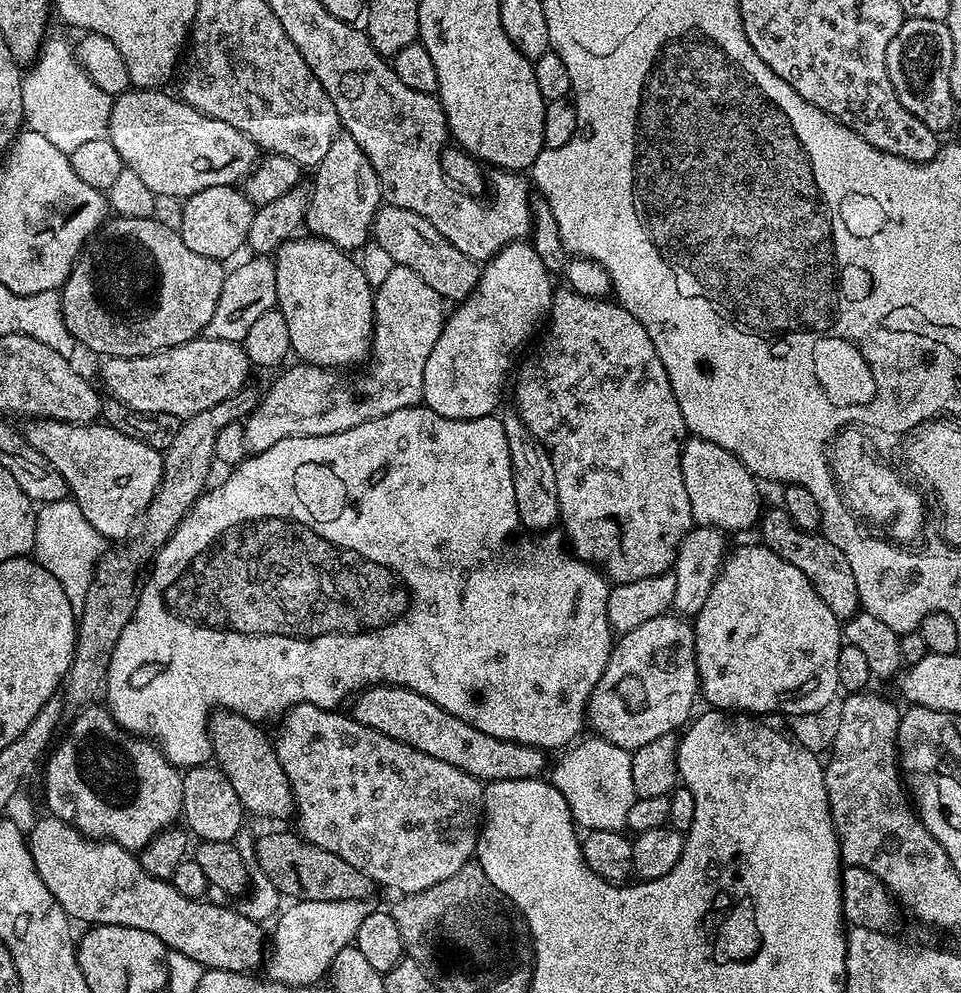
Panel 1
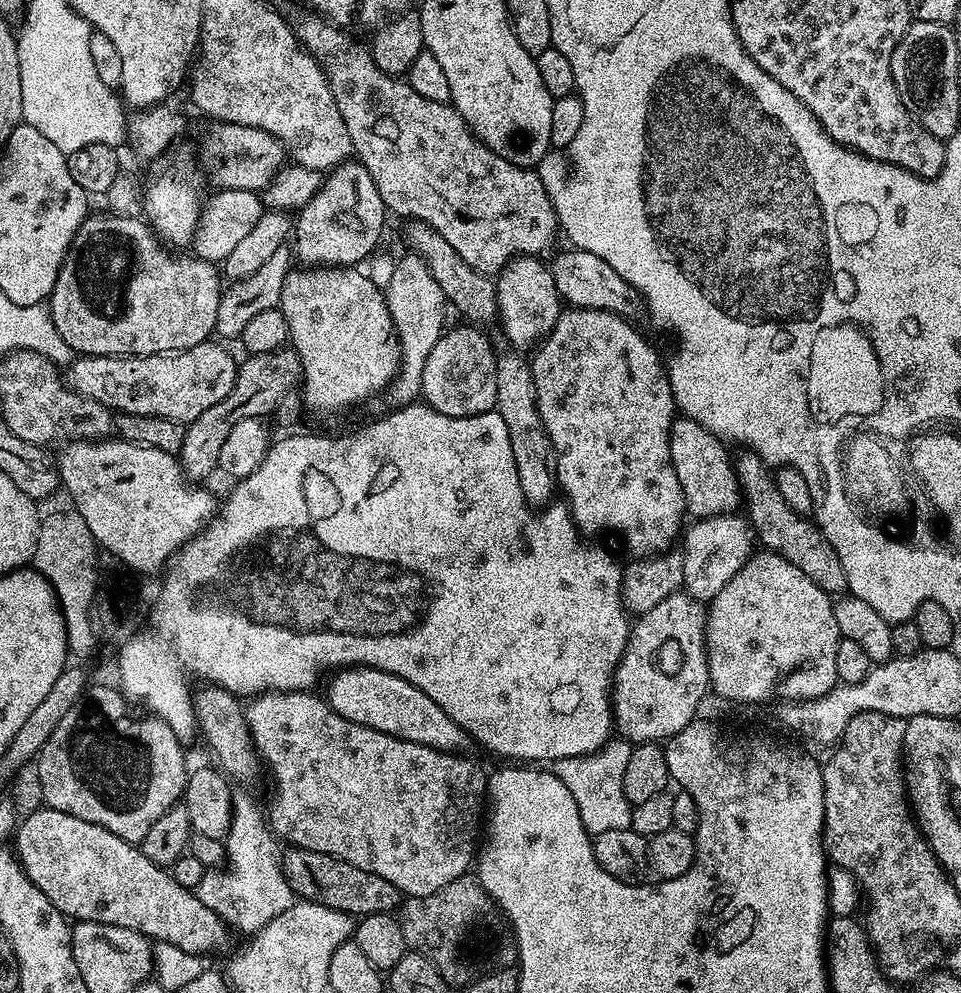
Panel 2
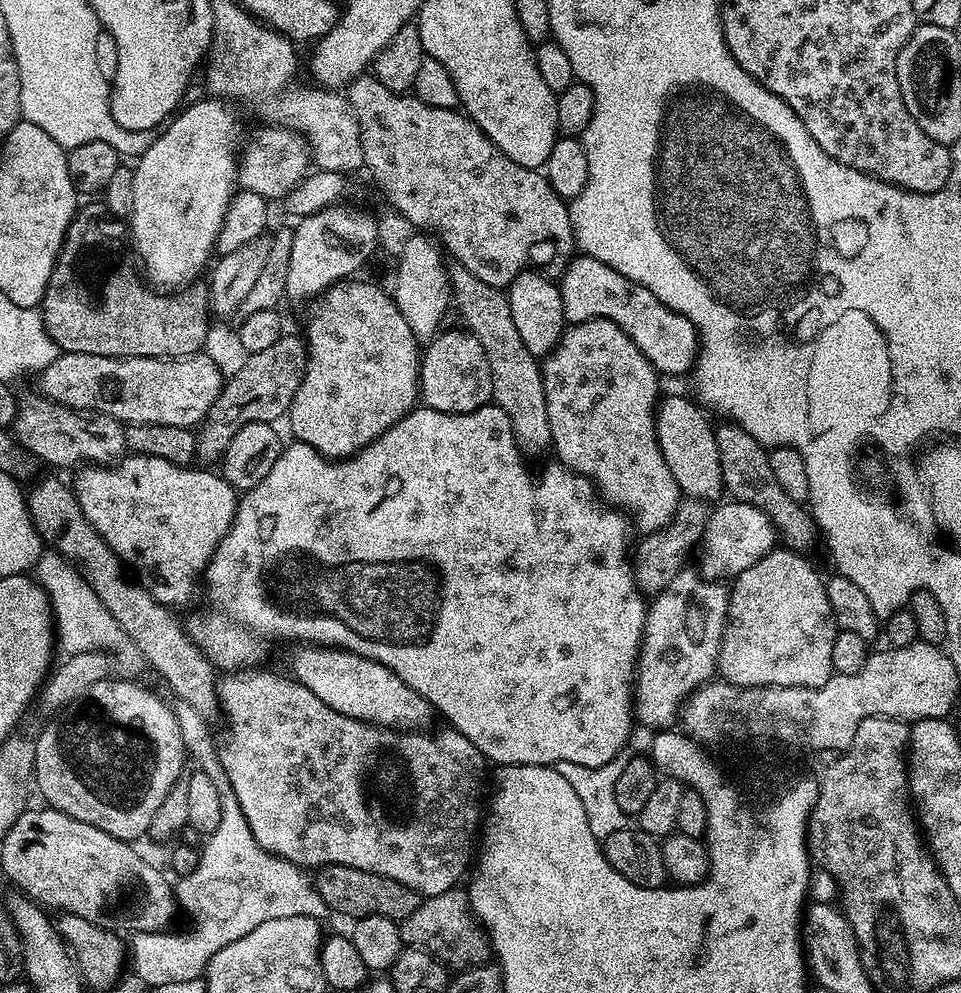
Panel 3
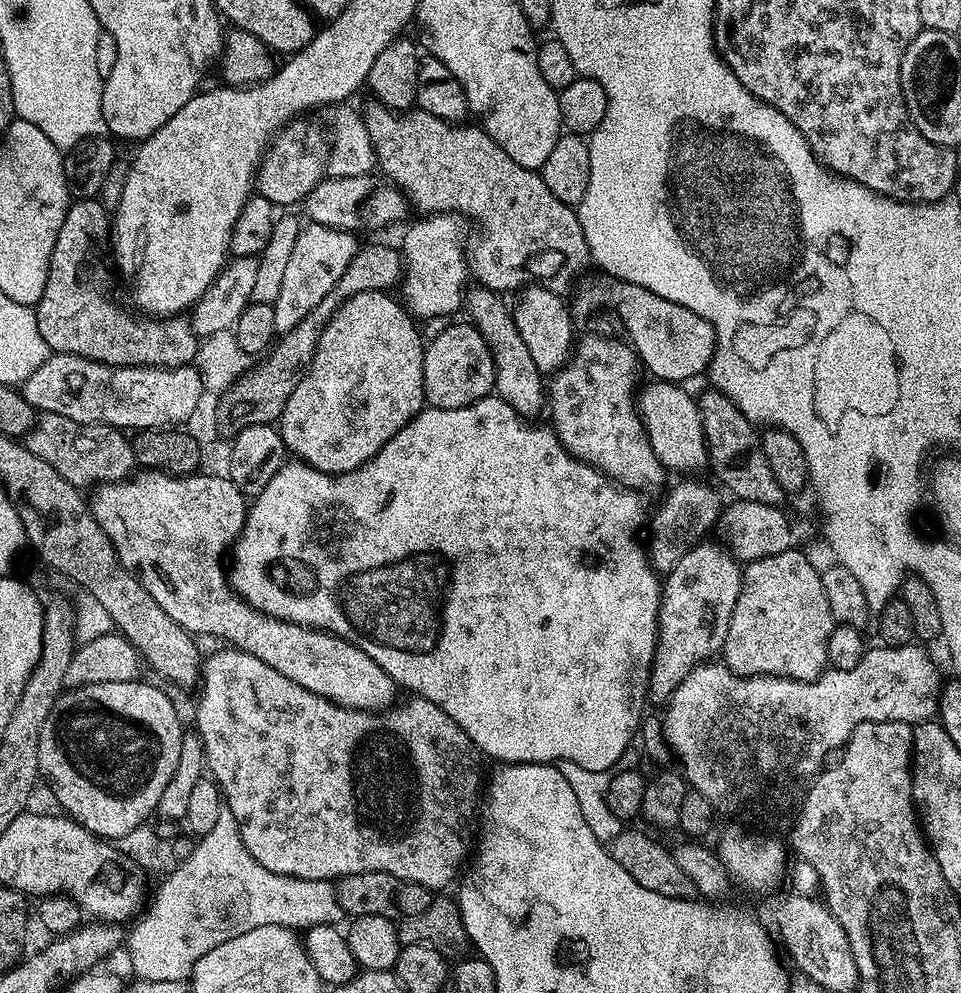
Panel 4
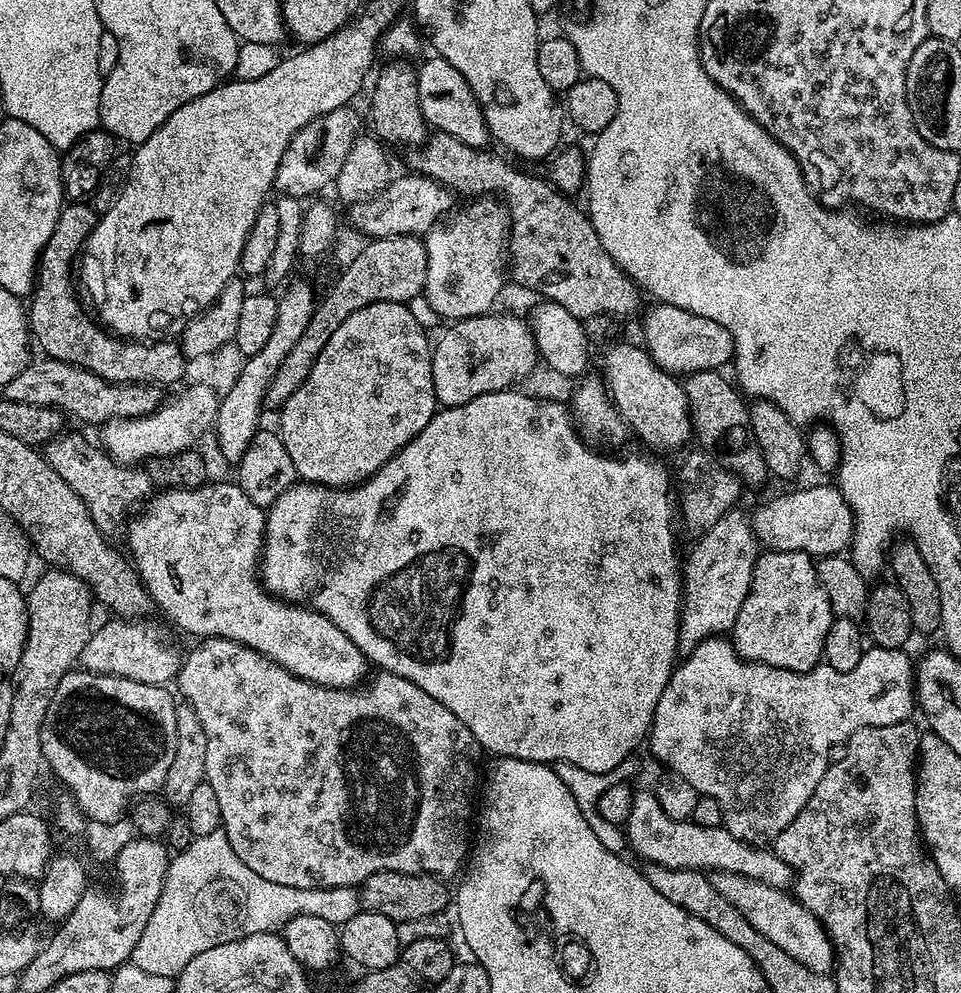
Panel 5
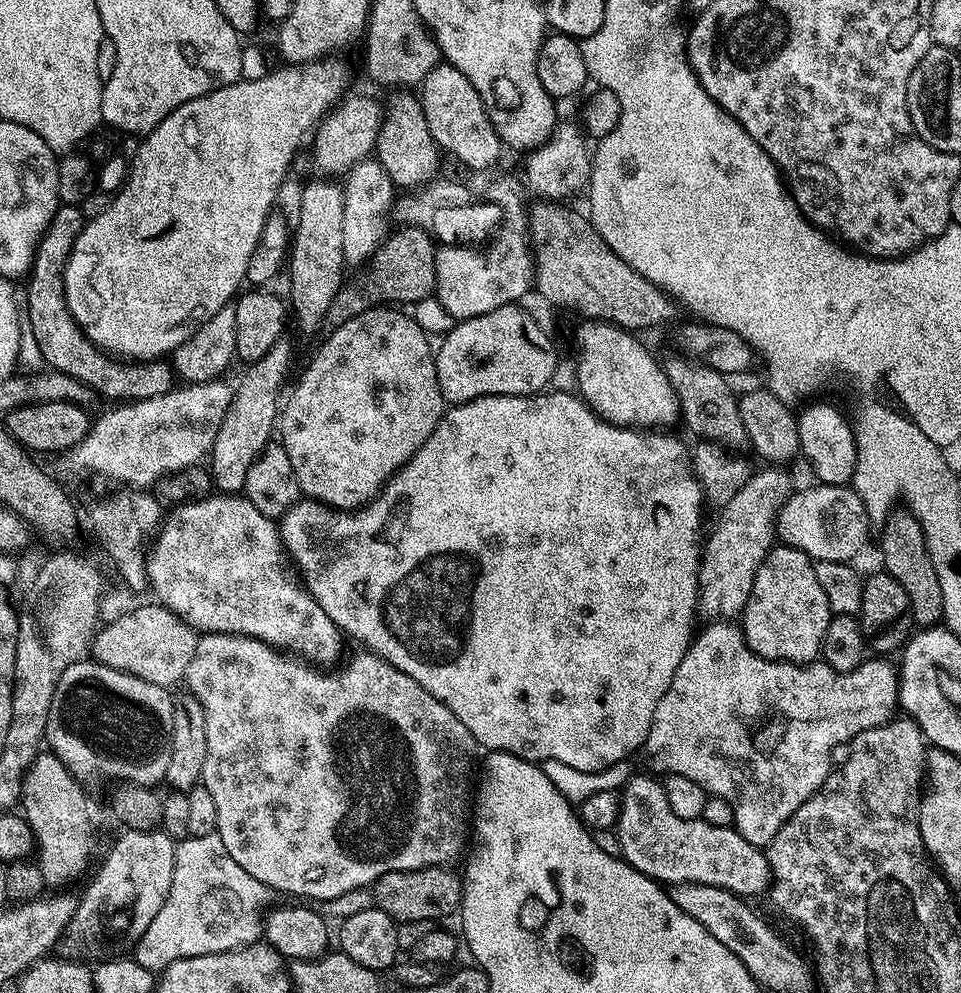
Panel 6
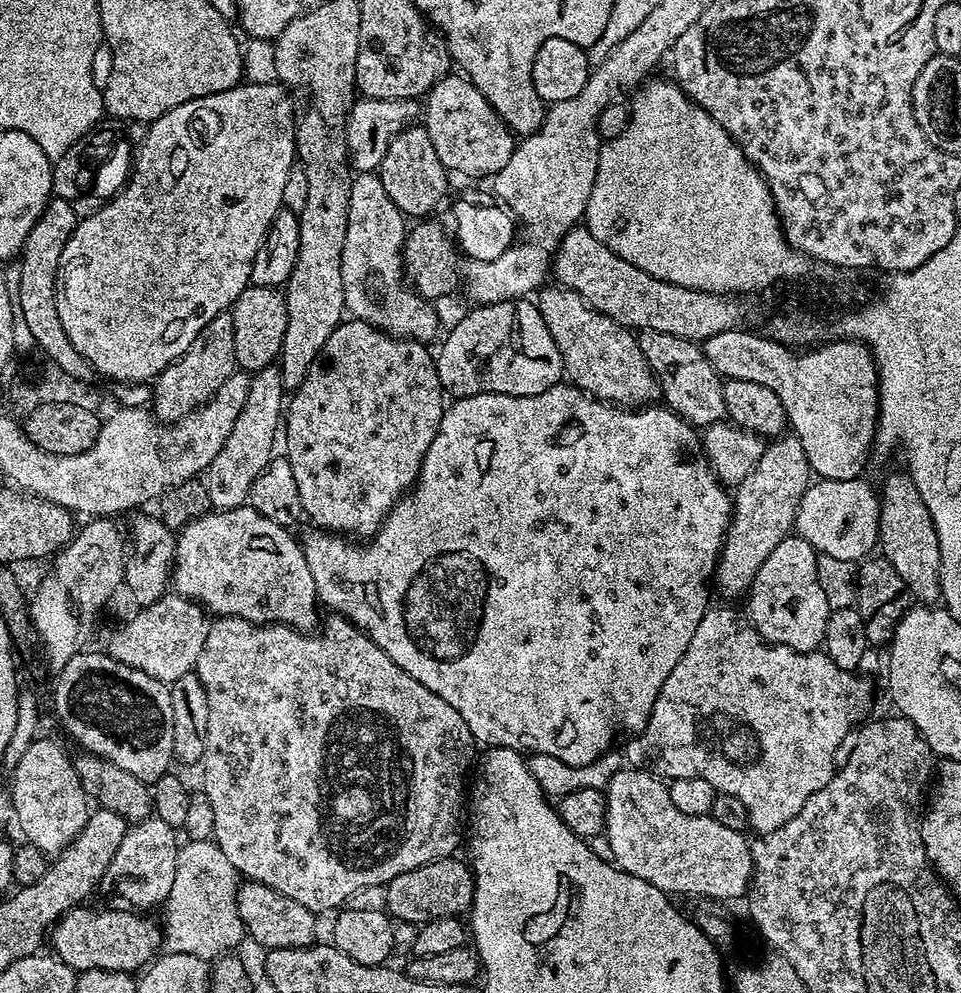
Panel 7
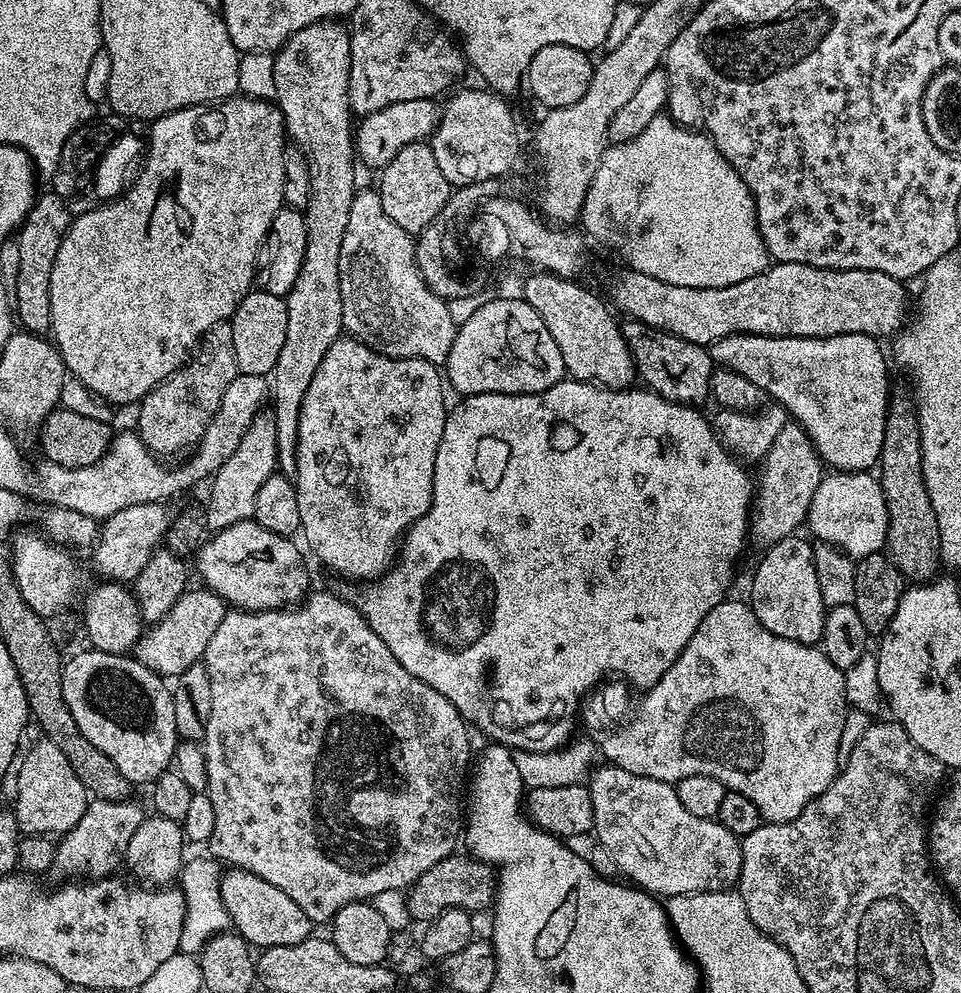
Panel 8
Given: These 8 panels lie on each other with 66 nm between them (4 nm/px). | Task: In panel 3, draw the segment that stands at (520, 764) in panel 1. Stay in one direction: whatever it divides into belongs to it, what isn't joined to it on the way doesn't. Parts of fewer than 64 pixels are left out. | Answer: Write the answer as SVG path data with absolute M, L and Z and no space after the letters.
M301 643L292 652L291 675L302 686L322 698L330 710L346 714L358 722L376 724L380 728L395 728L401 732L427 729L434 717L434 709L418 690L406 686L394 670L366 658L362 654L347 652L344 648L330 648L318 644Z

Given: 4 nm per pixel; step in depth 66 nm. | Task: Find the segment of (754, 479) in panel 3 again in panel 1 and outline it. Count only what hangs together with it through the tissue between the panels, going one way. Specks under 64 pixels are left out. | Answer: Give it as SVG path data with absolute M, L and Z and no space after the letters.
M776 506L763 513L758 525L759 539L765 548L774 550L790 566L798 566L802 574L806 574L808 581L814 586L818 598L830 606L837 620L843 622L861 611L858 598L858 585L854 583L854 574L850 574L850 562L846 562L846 554L834 546L820 532L807 532L794 524L790 514L784 512L783 507Z

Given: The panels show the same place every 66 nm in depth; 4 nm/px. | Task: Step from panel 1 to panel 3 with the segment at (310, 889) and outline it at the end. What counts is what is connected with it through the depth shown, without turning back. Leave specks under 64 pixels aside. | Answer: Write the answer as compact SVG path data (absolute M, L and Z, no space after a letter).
M327 864L315 873L314 883L318 894L326 902L326 906L340 916L352 916L353 921L367 916L381 916L394 921L410 918L414 910L418 910L422 899L420 893L410 890L410 886L402 886L402 882L394 882L394 878L386 878L382 874L370 874L366 870L354 870L354 866Z

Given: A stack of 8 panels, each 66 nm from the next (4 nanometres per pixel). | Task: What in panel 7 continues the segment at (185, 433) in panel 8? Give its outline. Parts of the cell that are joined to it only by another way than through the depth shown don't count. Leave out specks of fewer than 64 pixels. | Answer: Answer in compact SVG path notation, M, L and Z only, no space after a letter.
M231 315L214 318L190 342L187 350L166 370L162 370L154 381L154 395L150 401L157 420L170 425L195 412L216 393L218 386L237 372L234 358L234 322Z

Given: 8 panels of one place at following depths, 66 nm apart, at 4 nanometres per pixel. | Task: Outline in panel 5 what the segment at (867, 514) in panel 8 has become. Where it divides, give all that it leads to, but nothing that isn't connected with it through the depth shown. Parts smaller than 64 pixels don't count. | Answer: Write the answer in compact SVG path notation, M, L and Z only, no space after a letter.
M820 484L817 488L800 488L785 496L768 500L750 516L757 541L765 549L778 552L805 552L813 558L843 553L852 543L853 514L840 489Z

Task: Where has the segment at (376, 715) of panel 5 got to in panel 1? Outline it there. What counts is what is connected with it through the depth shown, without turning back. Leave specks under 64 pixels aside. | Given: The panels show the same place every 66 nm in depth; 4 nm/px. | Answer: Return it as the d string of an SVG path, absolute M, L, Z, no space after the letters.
M296 704L289 708L279 721L280 729L274 732L274 747L278 762L282 762L282 770L286 770L286 778L290 782L292 797L296 803L294 809L295 827L299 835L309 840L322 850L330 850L330 854L338 854L338 858L350 862L354 870L362 870L373 885L393 888L396 894L421 892L430 890L430 886L438 886L438 882L446 882L446 878L458 874L462 866L466 866L475 857L476 842L480 838L480 825L484 818L484 784L475 776L458 770L458 766L450 766L450 762L442 762L438 758L430 758L430 754L422 754L422 750L414 750L414 746L406 746L406 742L398 742L394 738L386 738L386 734L378 734L370 726L362 726L351 715L340 710L319 708L313 704Z

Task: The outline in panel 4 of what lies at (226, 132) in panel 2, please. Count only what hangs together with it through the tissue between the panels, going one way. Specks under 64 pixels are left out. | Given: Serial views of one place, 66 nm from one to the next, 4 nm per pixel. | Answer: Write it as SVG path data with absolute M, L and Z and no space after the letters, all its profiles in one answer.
M297 118L276 133L269 143L268 151L260 160L256 173L255 183L258 185L259 195L264 196L274 206L296 206L308 197L310 190L314 190L320 180L325 179L330 140L325 129L321 128L311 124L308 118Z

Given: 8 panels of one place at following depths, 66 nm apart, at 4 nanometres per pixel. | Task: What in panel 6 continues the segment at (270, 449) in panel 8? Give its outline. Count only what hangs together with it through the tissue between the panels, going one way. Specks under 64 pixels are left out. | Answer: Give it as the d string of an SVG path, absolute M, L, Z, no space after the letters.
M282 338L274 342L274 346L270 346L270 350L266 350L262 358L243 369L244 377L241 378L240 385L235 385L232 393L232 405L222 418L218 434L212 439L210 471L212 483L221 493L243 493L250 466L254 466L256 459L264 453L273 439L274 429L278 424L278 409L281 407L282 393L285 391L284 379L288 376L288 367L291 364L292 344L288 338Z

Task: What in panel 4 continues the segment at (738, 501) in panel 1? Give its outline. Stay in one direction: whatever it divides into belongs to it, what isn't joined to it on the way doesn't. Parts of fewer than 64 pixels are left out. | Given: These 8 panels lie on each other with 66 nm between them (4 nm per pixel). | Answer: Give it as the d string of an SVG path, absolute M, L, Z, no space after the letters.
M653 379L648 384L645 383L638 392L638 411L646 434L650 438L650 446L654 446L654 454L658 459L664 463L665 469L672 468L676 474L696 474L699 468L707 469L708 463L708 446L704 431L702 430L702 414L700 413L700 405L695 395L691 396L684 386L679 383L672 383L670 381Z

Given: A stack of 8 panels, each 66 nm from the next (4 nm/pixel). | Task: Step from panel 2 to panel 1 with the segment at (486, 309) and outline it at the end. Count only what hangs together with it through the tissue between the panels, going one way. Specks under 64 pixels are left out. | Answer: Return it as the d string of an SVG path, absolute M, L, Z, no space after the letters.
M384 204L376 213L371 235L375 243L380 244L386 254L390 254L393 265L401 264L414 270L414 274L418 274L418 278L422 278L422 282L431 286L445 301L467 300L480 282L481 265L466 258L462 250L446 242L446 238L442 238L442 234L438 234L438 230L434 230L434 226L430 226L422 214L414 214L414 210L402 210L393 204Z

